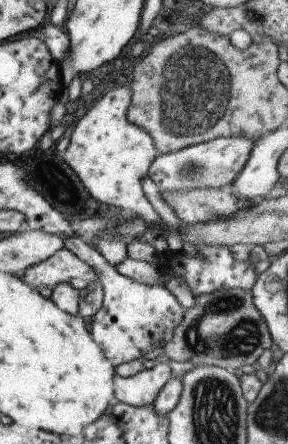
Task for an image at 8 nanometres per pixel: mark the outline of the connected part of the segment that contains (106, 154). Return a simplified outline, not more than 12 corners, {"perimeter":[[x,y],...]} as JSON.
{"perimeter":[[130,86],[104,94],[64,160],[93,200],[163,224],[141,181],[158,150],[127,120]]}

